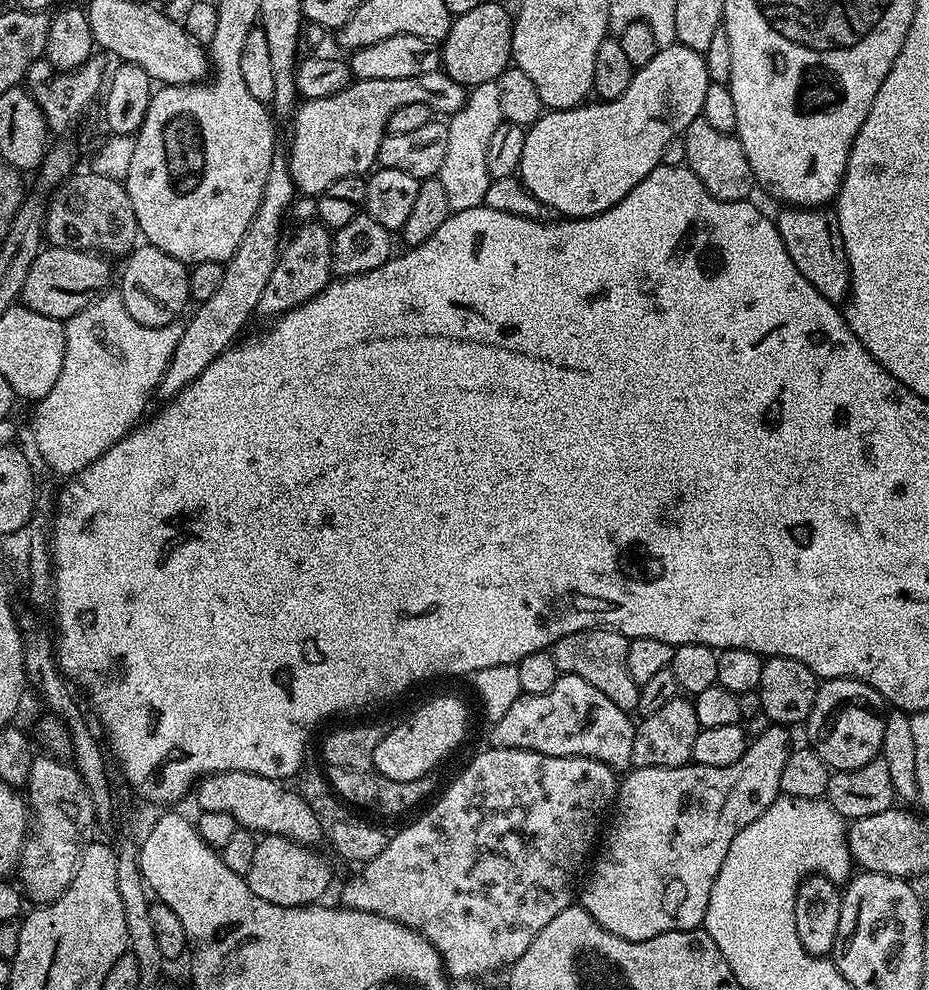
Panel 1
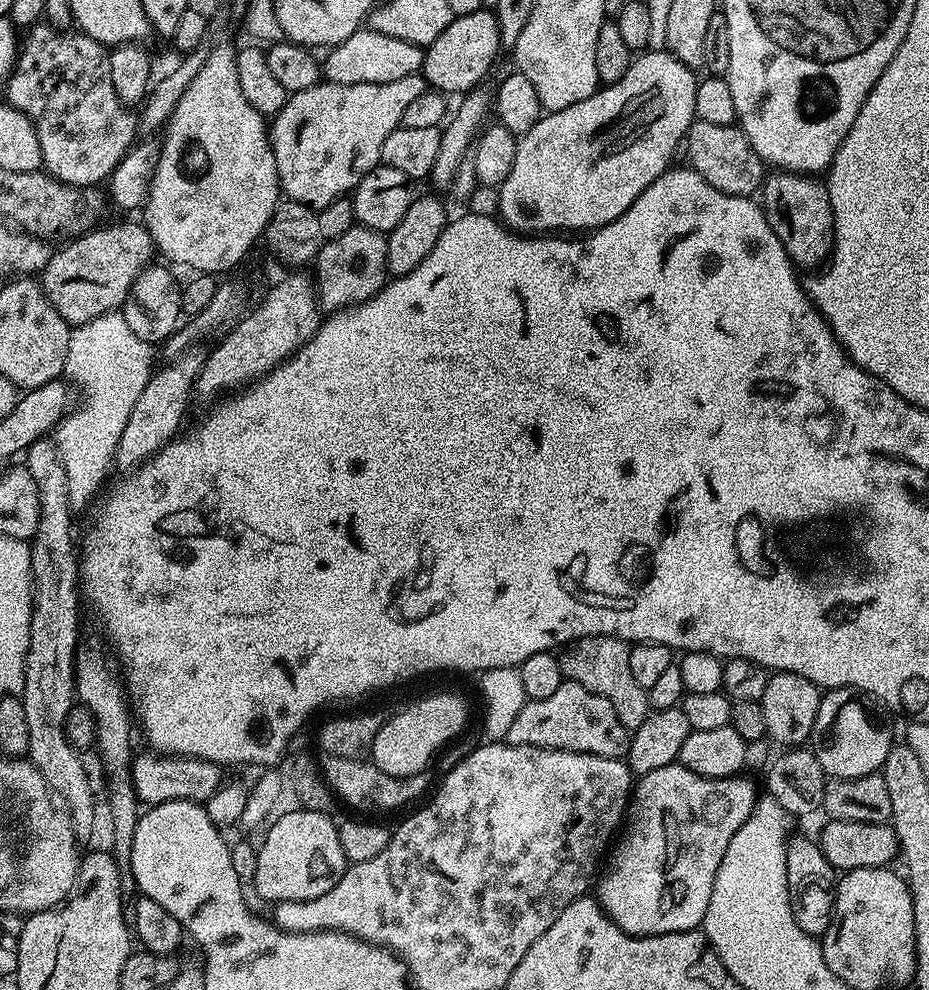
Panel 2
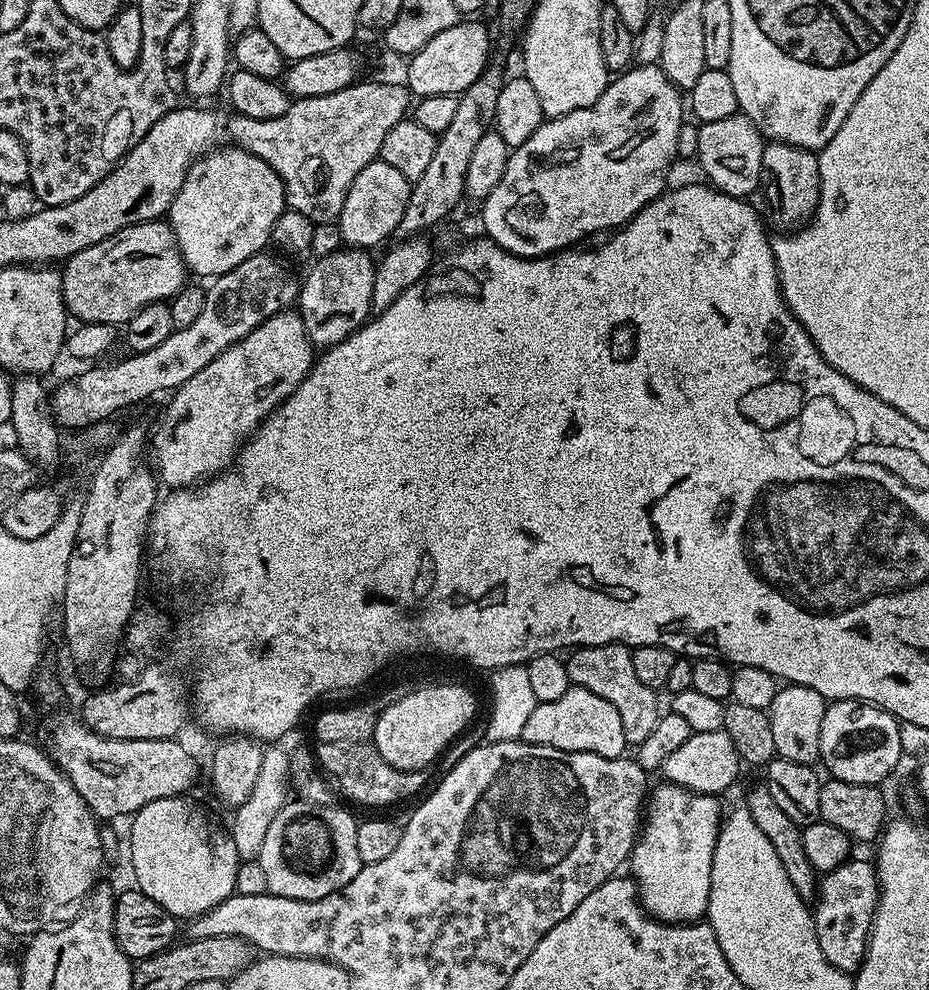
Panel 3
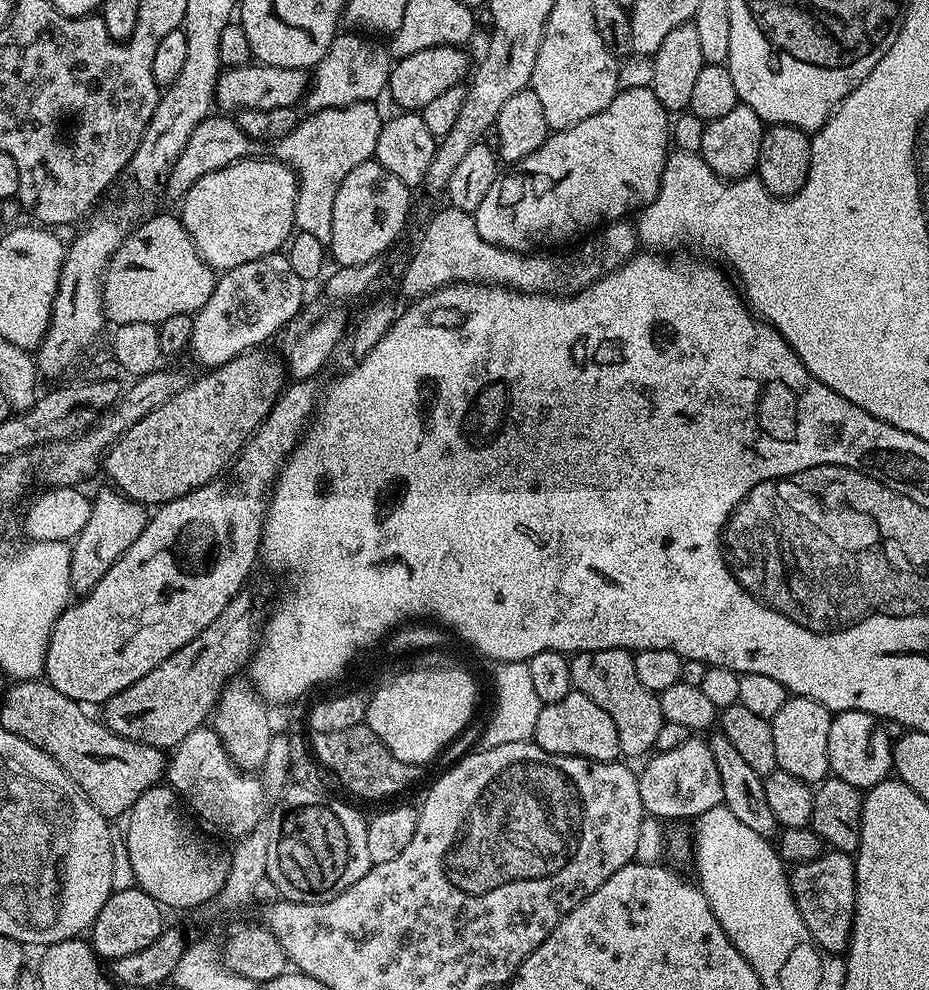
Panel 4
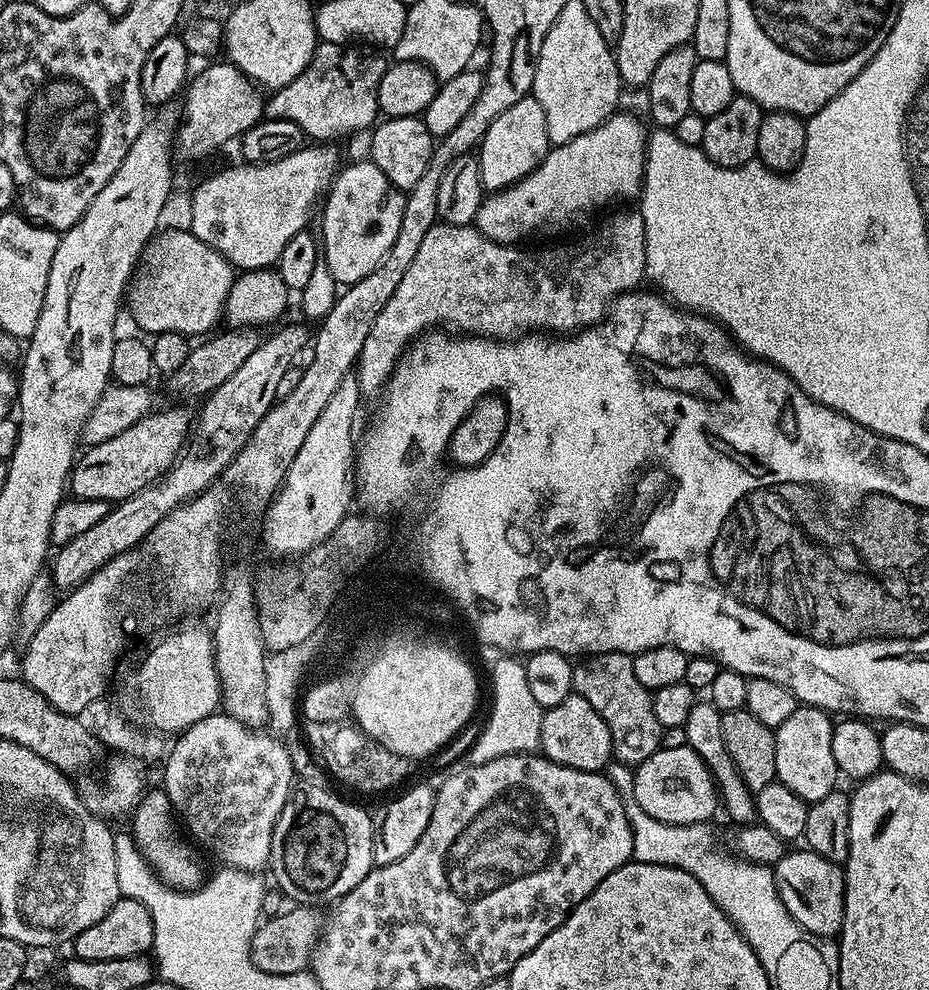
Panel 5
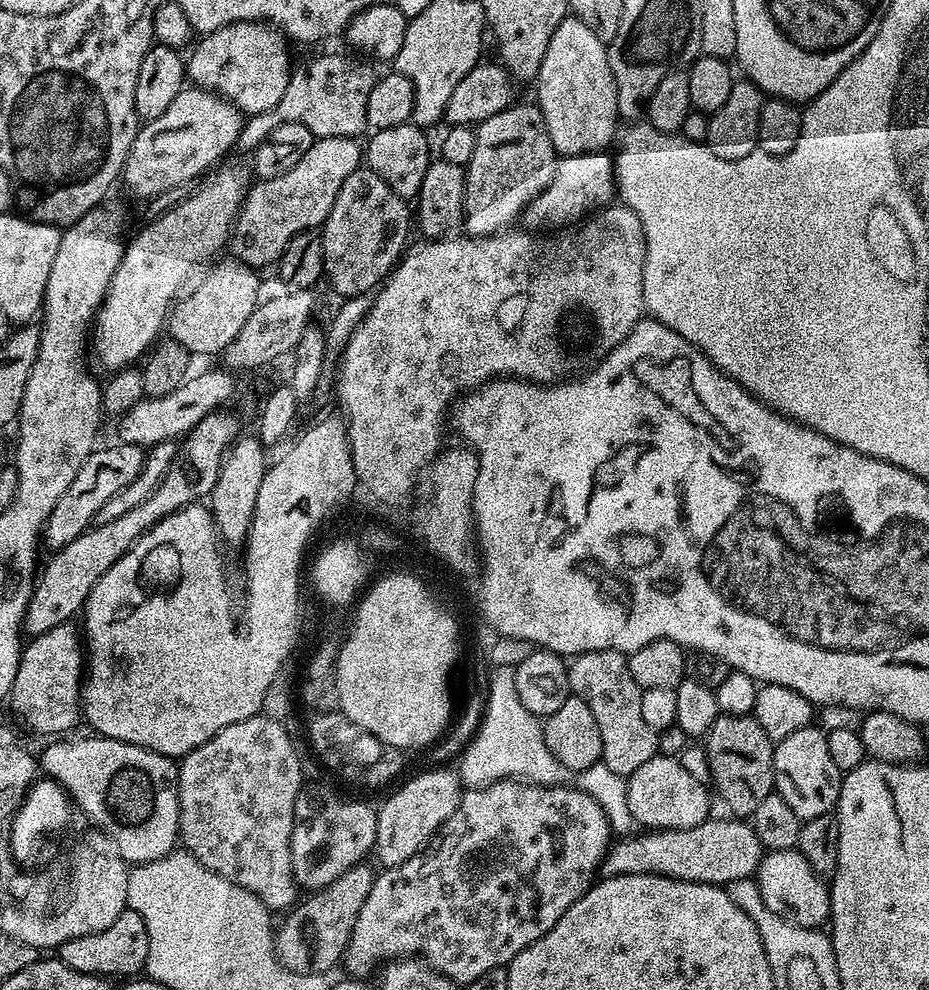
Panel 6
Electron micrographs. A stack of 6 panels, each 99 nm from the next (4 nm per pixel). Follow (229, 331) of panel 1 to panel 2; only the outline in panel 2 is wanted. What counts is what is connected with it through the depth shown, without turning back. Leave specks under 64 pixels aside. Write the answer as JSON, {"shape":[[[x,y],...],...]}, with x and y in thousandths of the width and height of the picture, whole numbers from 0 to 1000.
{"shape":[[[203,354],[188,361],[177,373],[165,375],[157,386],[149,406],[144,406],[144,414],[140,414],[139,425],[128,443],[125,452],[124,468],[131,475],[141,475],[150,472],[159,464],[164,464],[186,443],[193,432],[196,422],[202,416],[202,407],[209,404],[211,384],[220,369],[221,357],[219,355]]]}

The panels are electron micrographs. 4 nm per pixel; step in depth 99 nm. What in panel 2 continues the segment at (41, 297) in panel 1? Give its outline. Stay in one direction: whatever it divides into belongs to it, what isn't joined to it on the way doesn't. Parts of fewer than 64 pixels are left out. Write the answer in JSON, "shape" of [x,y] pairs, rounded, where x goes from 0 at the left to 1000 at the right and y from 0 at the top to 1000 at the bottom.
{"shape":[[[154,225],[121,226],[117,230],[104,229],[89,238],[74,241],[70,251],[60,251],[56,260],[50,265],[46,275],[42,276],[41,286],[47,292],[50,301],[67,317],[74,329],[85,329],[105,321],[115,315],[124,315],[132,308],[140,297],[140,289],[144,289],[146,279],[165,266],[166,247],[158,230]]]}

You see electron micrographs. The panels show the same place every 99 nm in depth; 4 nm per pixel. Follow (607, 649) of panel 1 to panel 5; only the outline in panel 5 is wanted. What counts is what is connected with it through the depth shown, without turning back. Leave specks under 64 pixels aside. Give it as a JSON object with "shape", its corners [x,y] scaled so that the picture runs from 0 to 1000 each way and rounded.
{"shape":[[[643,659],[630,662],[623,670],[616,676],[616,698],[619,702],[631,705],[631,709],[635,709],[639,717],[644,717],[648,729],[652,729],[659,746],[660,765],[677,774],[695,770],[700,762],[704,762],[713,755],[713,736],[708,725],[704,725],[702,699],[695,693],[691,693],[691,689],[687,689],[687,684],[682,681],[680,663],[675,659]]]}

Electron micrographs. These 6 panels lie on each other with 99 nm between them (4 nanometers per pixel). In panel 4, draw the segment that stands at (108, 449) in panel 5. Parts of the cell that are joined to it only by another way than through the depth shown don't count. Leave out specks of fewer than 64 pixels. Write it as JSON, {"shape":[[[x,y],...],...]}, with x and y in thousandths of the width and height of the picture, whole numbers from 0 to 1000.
{"shape":[[[272,354],[263,356],[259,360],[254,360],[248,366],[243,366],[238,372],[229,372],[221,375],[220,380],[208,383],[202,389],[192,398],[187,398],[187,402],[183,402],[183,406],[178,406],[174,410],[170,410],[170,414],[166,414],[166,418],[157,418],[157,422],[153,422],[153,426],[149,426],[149,430],[140,430],[140,434],[136,434],[136,438],[130,444],[118,454],[115,461],[112,463],[110,470],[111,480],[116,480],[121,487],[119,492],[128,498],[150,509],[156,511],[171,511],[183,507],[187,503],[196,503],[200,499],[205,499],[210,493],[215,493],[219,489],[225,489],[230,484],[234,484],[253,466],[257,461],[259,453],[266,448],[268,442],[271,441],[276,432],[286,423],[293,409],[296,408],[298,400],[301,399],[308,388],[308,372],[305,367],[301,368],[292,360],[291,357],[284,356],[288,354]]]}

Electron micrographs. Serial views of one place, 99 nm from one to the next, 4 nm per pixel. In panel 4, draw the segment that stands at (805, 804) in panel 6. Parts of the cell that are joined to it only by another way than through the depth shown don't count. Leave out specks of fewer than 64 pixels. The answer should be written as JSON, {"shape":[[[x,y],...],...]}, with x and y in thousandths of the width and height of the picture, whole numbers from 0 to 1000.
{"shape":[[[849,702],[848,707],[830,725],[833,741],[833,762],[839,779],[855,782],[872,793],[879,793],[892,783],[891,751],[897,720],[885,709],[876,709],[871,703]]]}

